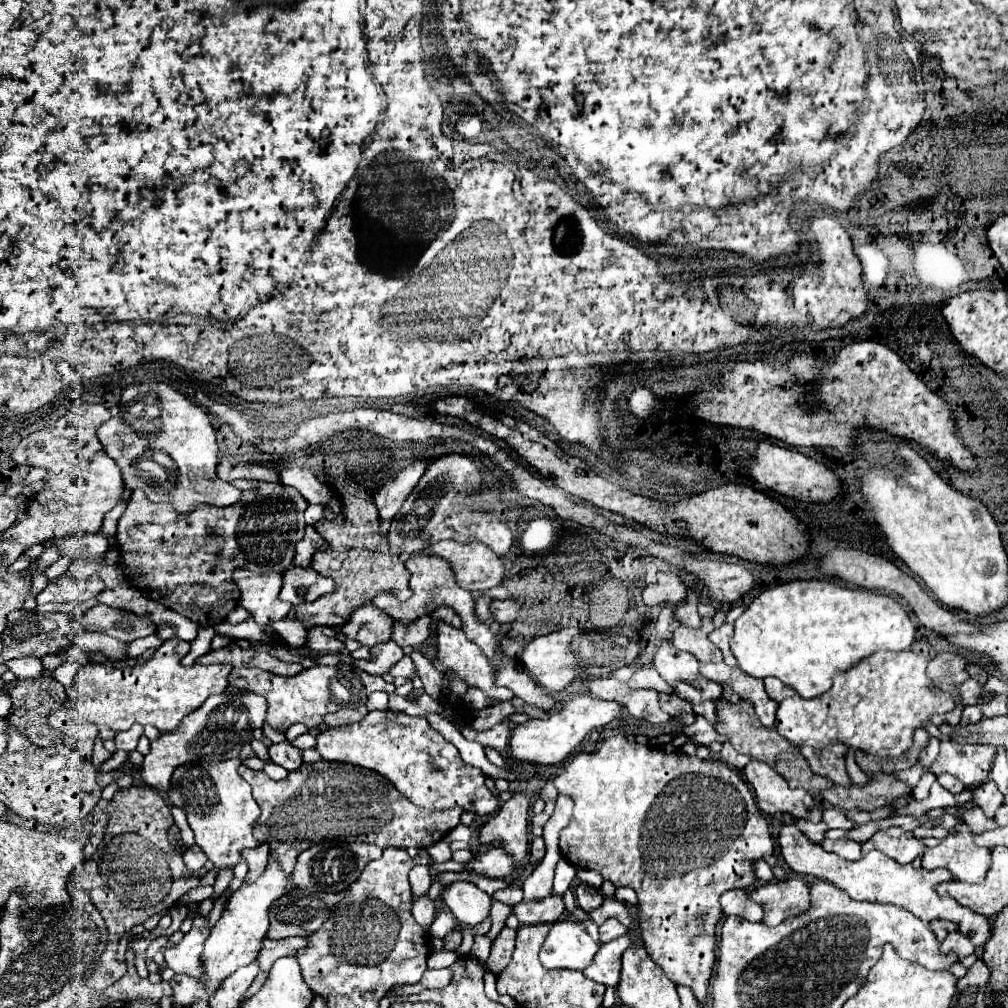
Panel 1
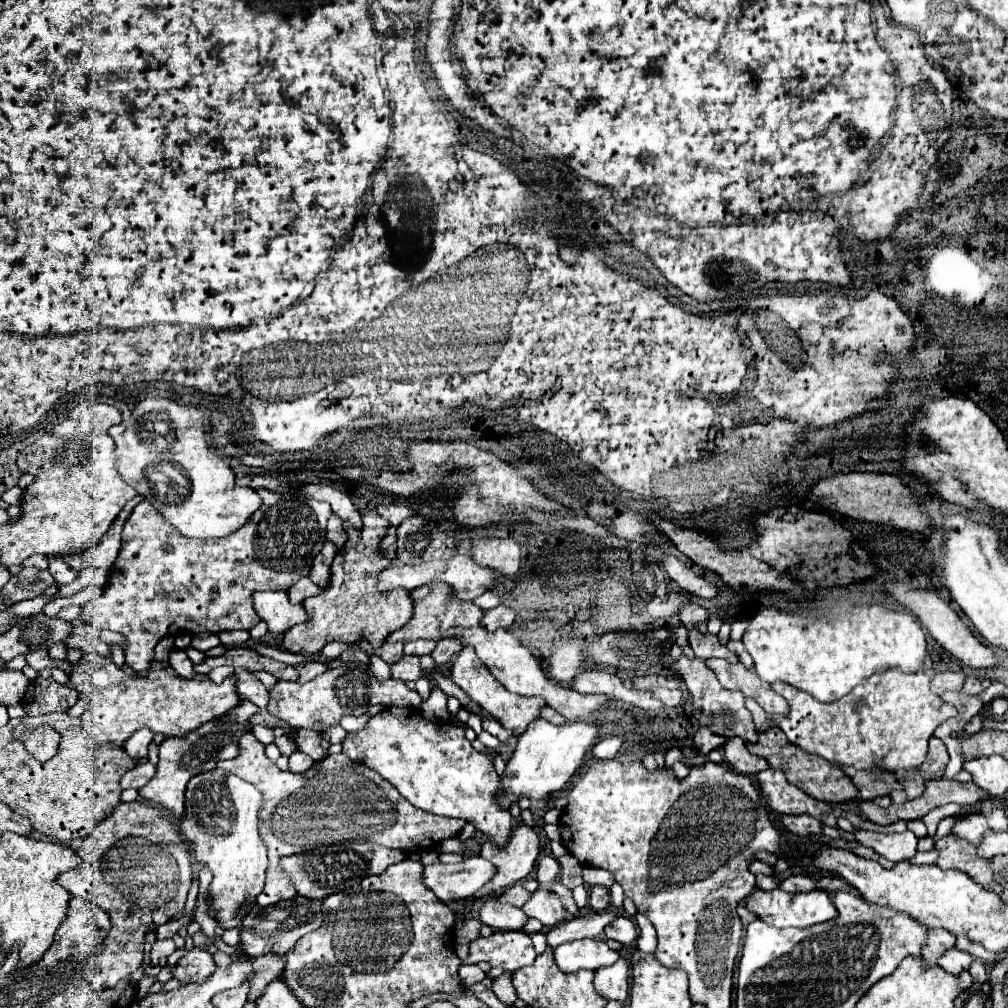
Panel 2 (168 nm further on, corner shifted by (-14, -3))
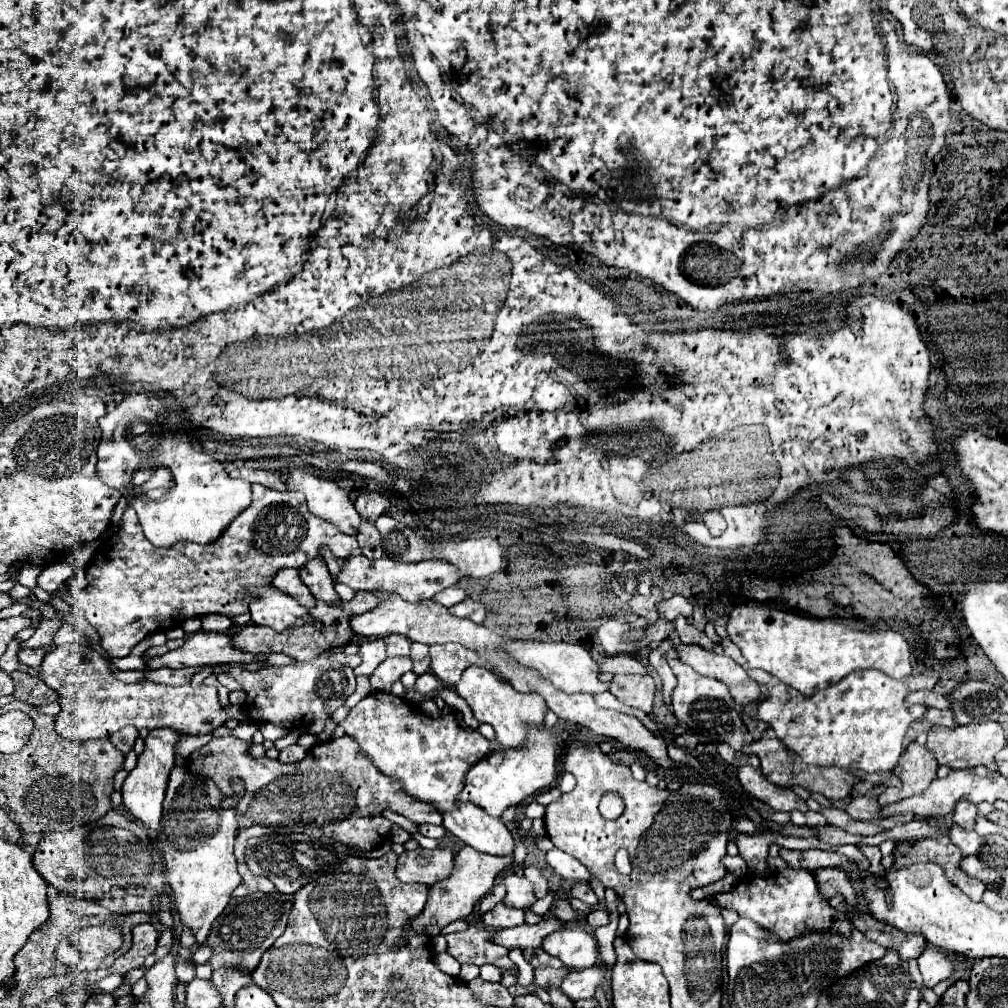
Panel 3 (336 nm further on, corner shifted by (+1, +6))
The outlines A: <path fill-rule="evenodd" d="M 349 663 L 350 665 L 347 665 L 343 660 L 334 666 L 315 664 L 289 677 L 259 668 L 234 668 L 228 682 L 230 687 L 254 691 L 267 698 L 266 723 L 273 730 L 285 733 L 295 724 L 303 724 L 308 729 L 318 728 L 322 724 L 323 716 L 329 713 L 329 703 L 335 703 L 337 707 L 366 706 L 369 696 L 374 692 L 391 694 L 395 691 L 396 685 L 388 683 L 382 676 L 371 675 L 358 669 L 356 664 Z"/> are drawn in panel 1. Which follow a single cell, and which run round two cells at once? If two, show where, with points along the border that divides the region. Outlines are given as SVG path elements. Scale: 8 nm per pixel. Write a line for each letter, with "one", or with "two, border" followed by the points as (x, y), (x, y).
A: one

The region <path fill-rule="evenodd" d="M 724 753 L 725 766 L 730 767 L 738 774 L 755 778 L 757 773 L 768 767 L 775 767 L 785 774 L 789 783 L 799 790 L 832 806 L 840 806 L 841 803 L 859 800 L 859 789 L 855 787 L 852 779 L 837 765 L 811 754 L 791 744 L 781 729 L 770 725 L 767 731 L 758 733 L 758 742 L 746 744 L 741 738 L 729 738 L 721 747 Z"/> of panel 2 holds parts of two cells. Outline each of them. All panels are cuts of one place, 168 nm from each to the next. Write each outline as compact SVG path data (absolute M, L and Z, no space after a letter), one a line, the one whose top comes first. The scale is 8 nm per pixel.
M770 725L767 731L758 733L758 742L746 744L746 746L750 754L764 758L769 767L781 770L789 783L815 800L822 800L832 806L840 806L844 802L859 800L858 787L855 787L855 783L841 768L828 762L825 758L820 758L816 754L811 754L791 744L782 730L775 726Z
M729 738L721 749L724 753L725 766L730 767L738 774L755 778L757 773L769 767L764 758L749 753L746 742L743 742L741 738Z

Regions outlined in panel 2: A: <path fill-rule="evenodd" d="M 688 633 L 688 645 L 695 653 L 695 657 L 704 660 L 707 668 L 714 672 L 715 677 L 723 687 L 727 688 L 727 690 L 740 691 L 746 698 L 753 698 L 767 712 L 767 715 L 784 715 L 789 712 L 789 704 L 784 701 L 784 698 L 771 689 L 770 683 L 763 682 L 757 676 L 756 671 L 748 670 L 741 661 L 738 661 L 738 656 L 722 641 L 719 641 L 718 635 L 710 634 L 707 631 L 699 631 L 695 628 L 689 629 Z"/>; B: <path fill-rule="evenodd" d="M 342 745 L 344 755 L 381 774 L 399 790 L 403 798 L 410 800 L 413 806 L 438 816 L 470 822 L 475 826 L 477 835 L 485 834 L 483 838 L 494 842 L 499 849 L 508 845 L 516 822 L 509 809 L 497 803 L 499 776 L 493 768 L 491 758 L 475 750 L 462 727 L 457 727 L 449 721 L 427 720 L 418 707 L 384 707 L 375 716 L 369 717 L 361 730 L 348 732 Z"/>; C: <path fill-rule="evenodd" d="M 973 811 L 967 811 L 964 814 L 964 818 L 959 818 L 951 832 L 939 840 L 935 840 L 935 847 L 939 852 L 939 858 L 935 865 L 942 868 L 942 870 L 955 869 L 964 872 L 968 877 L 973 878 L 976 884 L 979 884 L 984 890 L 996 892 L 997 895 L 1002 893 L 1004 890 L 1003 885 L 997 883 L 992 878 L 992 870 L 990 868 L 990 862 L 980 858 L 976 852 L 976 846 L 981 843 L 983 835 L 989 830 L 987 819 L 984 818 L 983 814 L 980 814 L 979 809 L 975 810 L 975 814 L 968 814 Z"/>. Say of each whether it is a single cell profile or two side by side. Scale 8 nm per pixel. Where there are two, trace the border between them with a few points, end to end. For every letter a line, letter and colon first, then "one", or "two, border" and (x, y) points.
A: two, border (704, 660), (708, 657), (721, 657), (730, 662), (737, 661)
B: one
C: two, border (949, 833), (965, 838), (975, 847)

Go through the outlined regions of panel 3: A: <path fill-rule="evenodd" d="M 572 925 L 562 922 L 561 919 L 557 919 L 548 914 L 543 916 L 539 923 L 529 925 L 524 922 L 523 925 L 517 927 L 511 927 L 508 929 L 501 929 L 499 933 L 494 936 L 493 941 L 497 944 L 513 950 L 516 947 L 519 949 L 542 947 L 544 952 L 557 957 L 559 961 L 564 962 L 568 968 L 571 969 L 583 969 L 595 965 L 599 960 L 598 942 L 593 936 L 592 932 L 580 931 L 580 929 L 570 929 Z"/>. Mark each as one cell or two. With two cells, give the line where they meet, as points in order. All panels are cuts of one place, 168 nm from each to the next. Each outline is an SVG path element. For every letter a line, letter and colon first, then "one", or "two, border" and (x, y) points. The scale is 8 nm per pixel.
A: two, border (567, 924), (550, 932), (541, 942), (541, 946)

